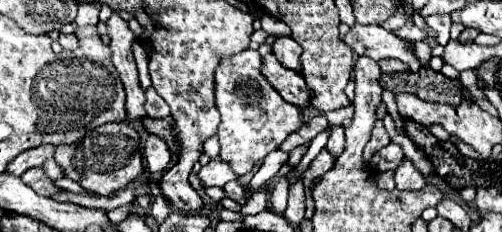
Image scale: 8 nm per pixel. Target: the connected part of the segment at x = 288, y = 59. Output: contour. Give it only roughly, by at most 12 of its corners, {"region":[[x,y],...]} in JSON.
{"region":[[279,37],[273,53],[283,67],[301,75],[301,45]]}

